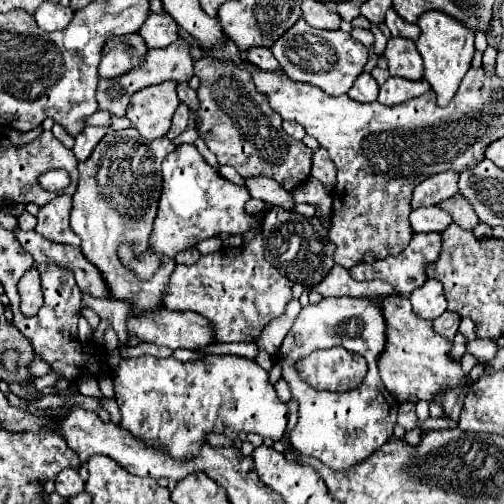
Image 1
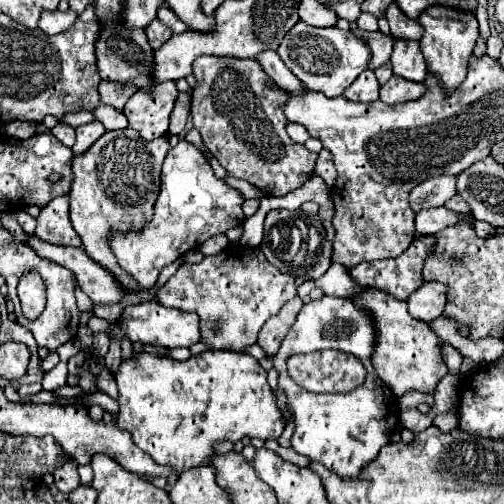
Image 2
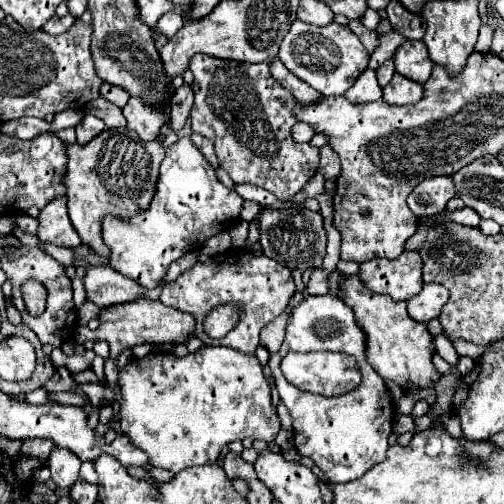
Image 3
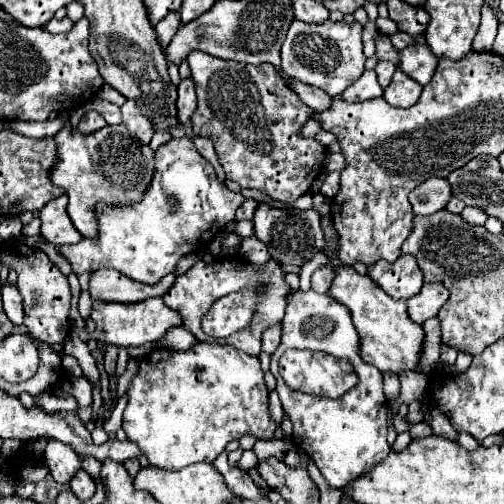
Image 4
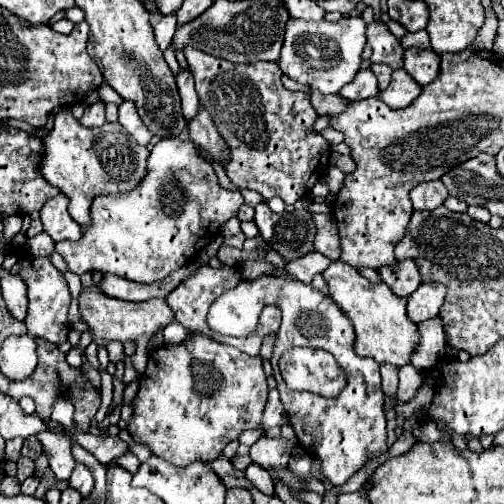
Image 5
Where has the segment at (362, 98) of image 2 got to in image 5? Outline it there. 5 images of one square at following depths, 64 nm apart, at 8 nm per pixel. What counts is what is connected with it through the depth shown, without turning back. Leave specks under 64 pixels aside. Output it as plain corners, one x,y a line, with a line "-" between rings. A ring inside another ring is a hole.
360,70
352,82
348,82
342,90
340,96
344,96
346,100
354,102
354,100
364,100
364,98
372,98
378,94
378,86
376,86
376,76
370,70

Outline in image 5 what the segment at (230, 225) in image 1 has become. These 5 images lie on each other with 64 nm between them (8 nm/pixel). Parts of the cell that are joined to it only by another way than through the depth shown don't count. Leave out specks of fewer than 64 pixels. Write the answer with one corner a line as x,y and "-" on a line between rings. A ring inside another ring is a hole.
178,138
160,140
148,156
146,170
146,176
134,190
126,194
102,194
94,198
90,208
92,222
88,228
84,228
80,240
64,240
56,244
56,252
64,258
70,272
84,274
100,270
132,282
152,284
194,260
194,256
218,236
222,224
236,216
238,208
244,204
240,192
228,192
218,184
212,166
196,152
192,142
182,142

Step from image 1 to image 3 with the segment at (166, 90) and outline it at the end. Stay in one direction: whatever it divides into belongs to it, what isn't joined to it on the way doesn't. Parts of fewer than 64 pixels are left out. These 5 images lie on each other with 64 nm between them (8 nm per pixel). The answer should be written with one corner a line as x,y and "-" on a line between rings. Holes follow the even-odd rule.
130,98
128,104
122,108
122,114
128,120
126,126
138,132
142,140
154,140
158,136
160,126
168,122
168,118
162,112
156,112
156,108
144,106
140,98

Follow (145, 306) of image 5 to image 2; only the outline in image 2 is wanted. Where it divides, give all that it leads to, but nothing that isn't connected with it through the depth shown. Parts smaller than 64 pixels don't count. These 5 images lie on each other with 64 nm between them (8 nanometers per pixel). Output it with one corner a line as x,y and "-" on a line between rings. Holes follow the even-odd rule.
142,302
136,306
126,306
124,312
120,314
116,324
110,324
110,350
106,354
106,368
110,372
116,372
120,366
120,346
122,340
128,338
130,342
142,342
142,344
154,344
154,346
164,346
164,348
176,348
176,346
192,346
200,342
200,330
198,330
198,316
188,314
182,310
166,308
162,304
154,302

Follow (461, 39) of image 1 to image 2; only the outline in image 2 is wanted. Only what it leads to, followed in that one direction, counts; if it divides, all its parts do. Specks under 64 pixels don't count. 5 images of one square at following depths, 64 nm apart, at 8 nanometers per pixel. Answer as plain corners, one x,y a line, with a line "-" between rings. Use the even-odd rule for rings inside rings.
430,6
426,12
418,16
418,22
424,26
420,48
428,62
428,70
440,76
444,88
452,92
452,88
458,88
466,76
468,58
472,56
472,48
478,40
478,20
472,12
460,12
458,8
446,6

